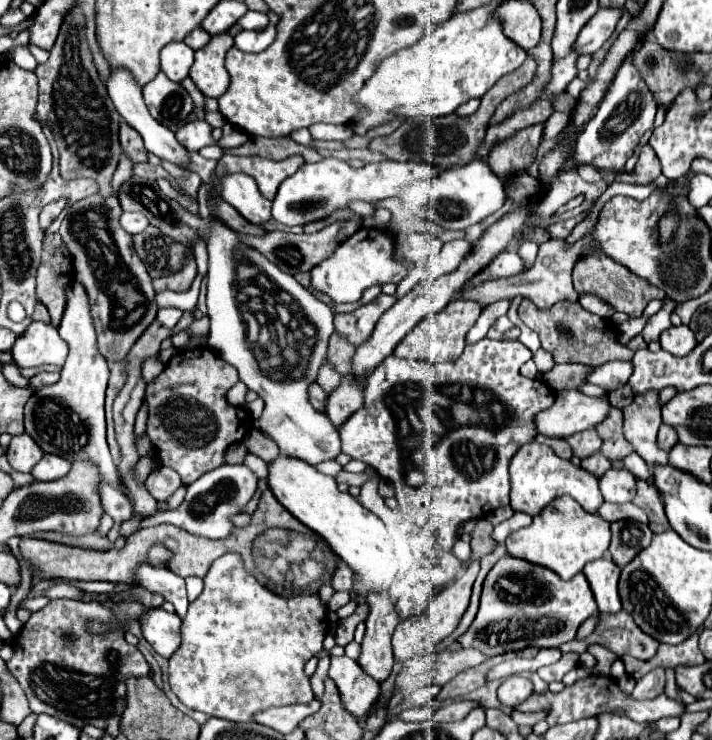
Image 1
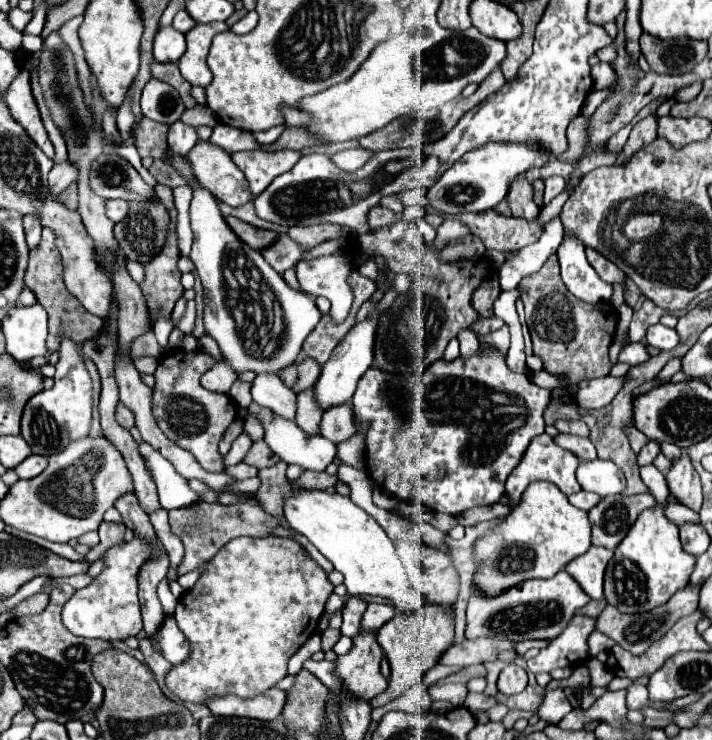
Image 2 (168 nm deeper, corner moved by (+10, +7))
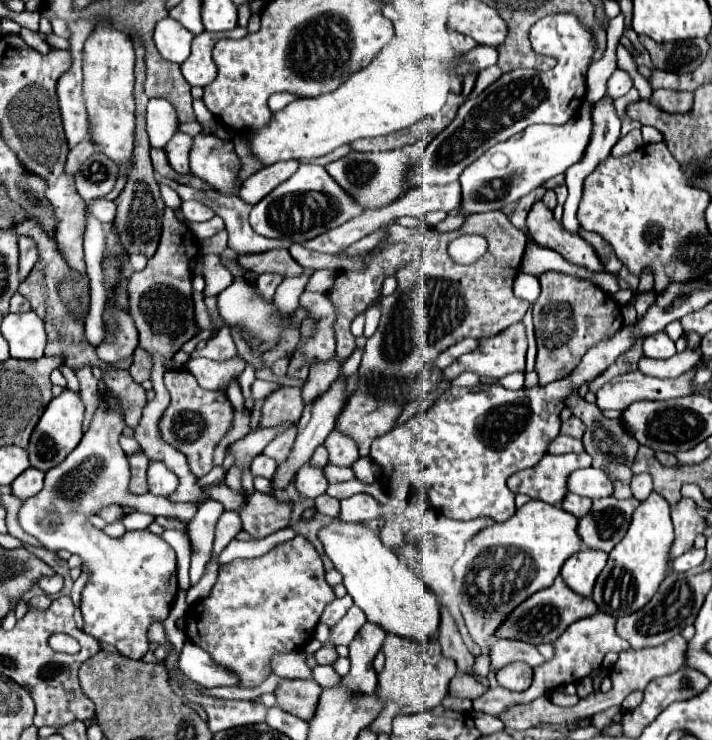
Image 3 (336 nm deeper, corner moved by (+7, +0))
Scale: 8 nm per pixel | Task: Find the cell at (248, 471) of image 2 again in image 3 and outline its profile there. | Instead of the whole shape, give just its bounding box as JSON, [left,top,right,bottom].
[251,455,277,479]

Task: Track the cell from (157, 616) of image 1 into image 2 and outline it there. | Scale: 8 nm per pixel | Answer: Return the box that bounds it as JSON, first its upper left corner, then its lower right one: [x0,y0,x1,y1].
[152,616,192,664]

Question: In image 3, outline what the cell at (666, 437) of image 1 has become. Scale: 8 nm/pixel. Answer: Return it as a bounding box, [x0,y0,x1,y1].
[631,473,653,499]

